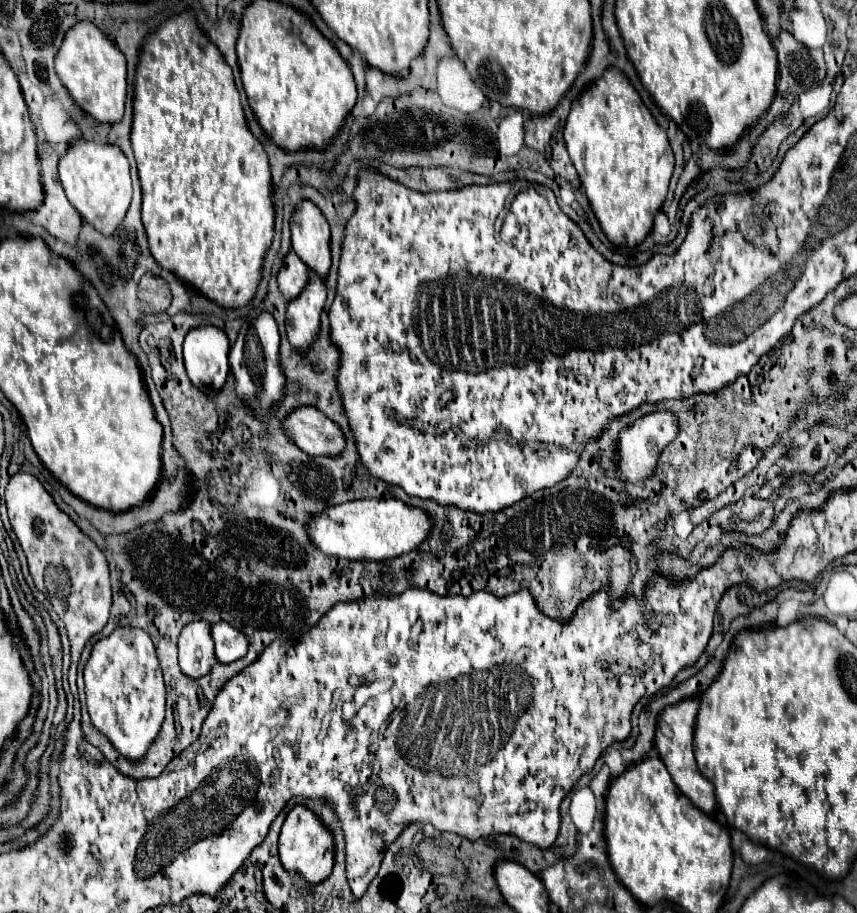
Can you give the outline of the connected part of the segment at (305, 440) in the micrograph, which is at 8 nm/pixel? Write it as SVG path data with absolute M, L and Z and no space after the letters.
M295 408L283 420L283 432L303 452L313 456L337 456L345 448L341 430L317 408Z

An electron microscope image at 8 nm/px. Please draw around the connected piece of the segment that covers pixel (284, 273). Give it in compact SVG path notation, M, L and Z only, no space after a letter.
M291 250L285 256L285 262L277 274L277 284L285 300L293 300L301 294L301 290L307 284L307 276L309 276L309 268L305 268L303 260L299 260L299 256Z

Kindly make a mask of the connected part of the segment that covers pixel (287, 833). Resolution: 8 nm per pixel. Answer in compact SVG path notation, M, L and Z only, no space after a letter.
M295 806L289 812L289 816L281 828L279 858L281 858L281 864L285 870L297 872L307 884L315 886L315 884L323 882L333 870L333 838L321 826L321 822L317 820L315 814L311 814L303 806Z

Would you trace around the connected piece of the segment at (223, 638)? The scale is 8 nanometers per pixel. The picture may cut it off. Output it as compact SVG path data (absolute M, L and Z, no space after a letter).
M225 622L211 626L211 640L219 662L235 662L247 652L247 636Z

